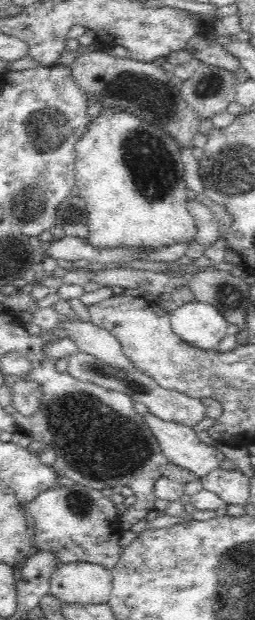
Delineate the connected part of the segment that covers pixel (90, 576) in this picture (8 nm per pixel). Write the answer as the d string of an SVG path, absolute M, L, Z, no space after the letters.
M73 562L58 566L50 580L50 594L72 604L108 603L112 590L111 571L89 562Z

